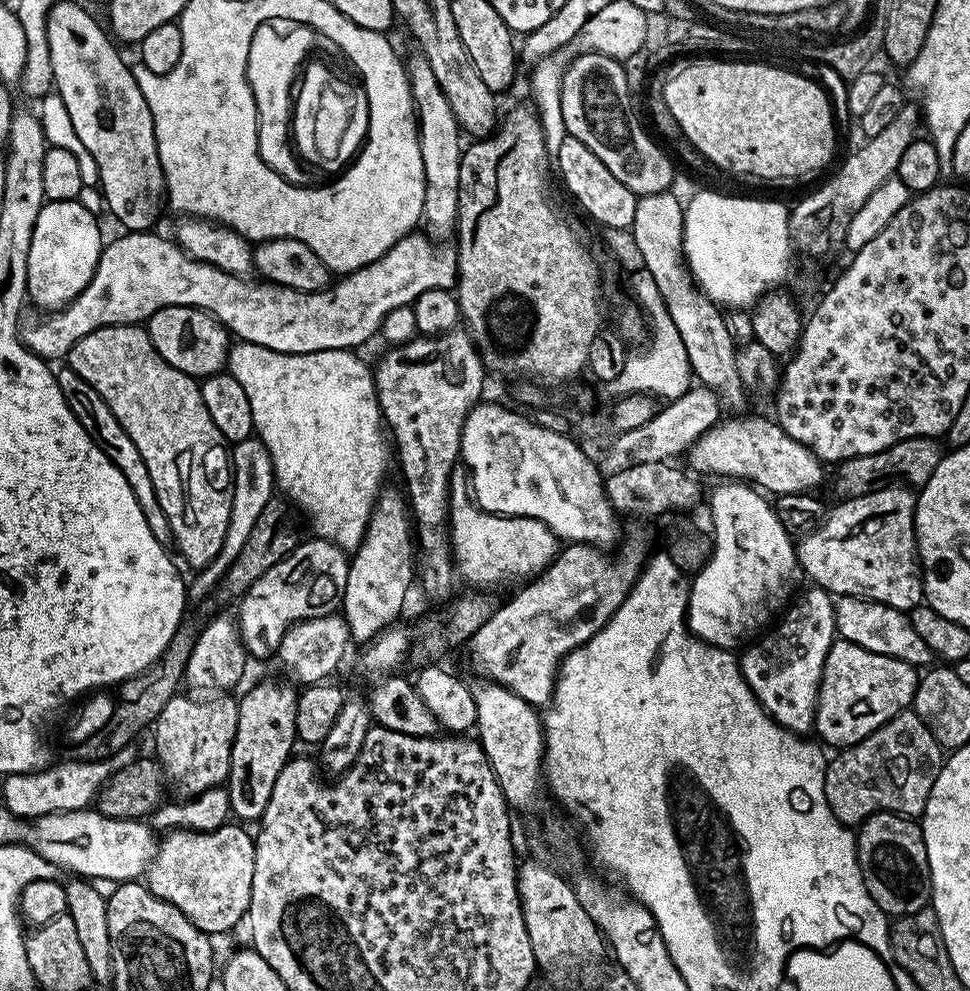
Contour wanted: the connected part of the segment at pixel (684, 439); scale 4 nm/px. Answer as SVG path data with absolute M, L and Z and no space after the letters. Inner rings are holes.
M703 386L689 387L687 392L683 392L680 396L669 399L668 404L659 409L656 415L653 416L650 422L646 422L646 426L638 426L634 430L626 430L611 437L608 449L604 452L604 457L599 457L598 464L605 473L612 473L620 470L629 469L630 466L636 466L644 462L664 462L671 461L679 454L685 453L689 448L695 444L696 439L701 436L703 432L708 432L721 419L722 405L716 395L711 392L709 388Z

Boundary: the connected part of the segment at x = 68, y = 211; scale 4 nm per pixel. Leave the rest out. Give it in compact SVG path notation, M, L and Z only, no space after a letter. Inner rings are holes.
M50 200L45 202L38 214L38 222L34 222L34 238L30 238L30 262L26 266L28 279L27 299L32 300L38 307L44 308L45 313L51 314L58 308L65 308L94 278L94 270L98 266L100 251L104 249L105 241L100 240L100 224L97 217L86 206L75 200Z

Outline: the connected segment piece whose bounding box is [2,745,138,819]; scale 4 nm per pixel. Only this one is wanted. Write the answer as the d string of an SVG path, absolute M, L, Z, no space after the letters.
M133 745L118 751L110 759L77 761L70 760L64 764L37 772L20 772L18 775L7 775L2 786L3 807L24 819L36 819L56 812L85 811L99 797L100 789L106 785L109 777L137 759Z

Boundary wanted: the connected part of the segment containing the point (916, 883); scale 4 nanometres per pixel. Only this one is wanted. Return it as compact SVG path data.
M875 812L859 825L855 837L864 885L885 916L899 918L929 907L932 898L930 866L924 830L915 819L894 812Z

